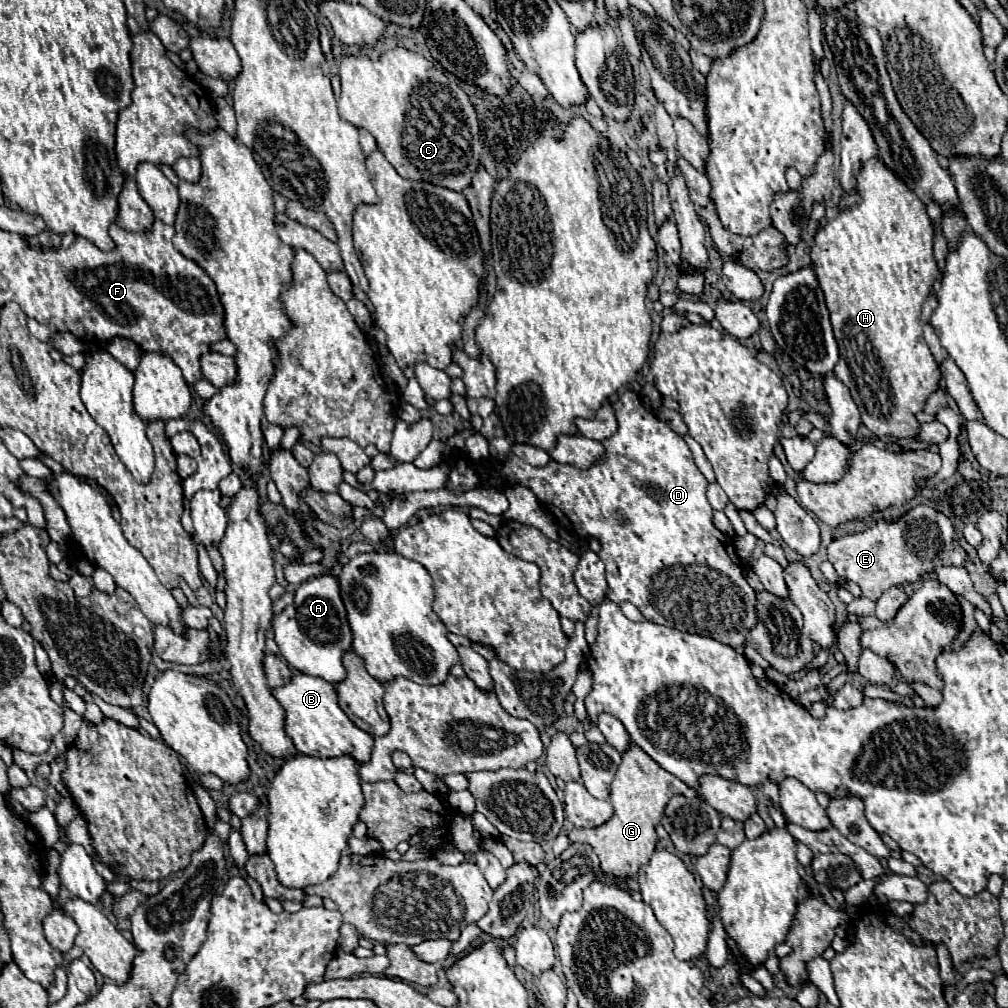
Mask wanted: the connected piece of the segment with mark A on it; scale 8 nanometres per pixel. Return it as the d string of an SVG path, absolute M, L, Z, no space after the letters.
M332 574L308 578L294 594L294 602L272 618L274 640L286 658L286 662L302 674L324 678L326 682L338 684L346 678L342 654L352 648L352 632L346 618L346 608L340 598L338 578Z

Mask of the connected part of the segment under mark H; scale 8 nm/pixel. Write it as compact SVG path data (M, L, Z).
M880 158L868 160L862 168L858 176L858 192L862 202L842 210L834 220L820 228L814 236L816 244L810 254L840 348L834 376L848 386L858 410L862 402L866 410L866 414L860 414L862 424L872 434L878 438L912 438L918 434L920 426L916 414L924 410L928 396L938 390L940 382L940 366L924 342L920 320L922 304L930 296L932 284L940 278L932 254L934 230L926 206L902 180L896 178L892 170L884 166Z

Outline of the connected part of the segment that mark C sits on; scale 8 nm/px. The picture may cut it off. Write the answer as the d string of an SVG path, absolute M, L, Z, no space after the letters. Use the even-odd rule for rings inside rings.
M394 48L380 56L378 60L344 56L340 62L340 98L338 98L338 114L342 120L354 124L356 128L368 130L386 160L394 166L394 170L408 180L424 180L454 192L462 192L470 186L472 176L480 166L480 128L474 108L458 86L458 80L452 74L442 72L436 64L428 62L422 54L410 52L406 48Z

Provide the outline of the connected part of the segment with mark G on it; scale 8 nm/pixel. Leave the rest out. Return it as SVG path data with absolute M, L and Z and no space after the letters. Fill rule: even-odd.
M630 744L630 750L622 754L622 764L618 766L616 778L612 782L610 800L614 804L614 816L598 828L572 828L568 838L570 842L592 846L600 858L600 868L604 874L612 874L622 880L634 878L638 876L640 866L644 866L654 854L658 844L654 828L660 824L668 800L676 794L686 798L700 796L698 790L688 788L682 780L674 778L674 774L662 770L662 766L658 766L652 758L646 758L638 746Z

